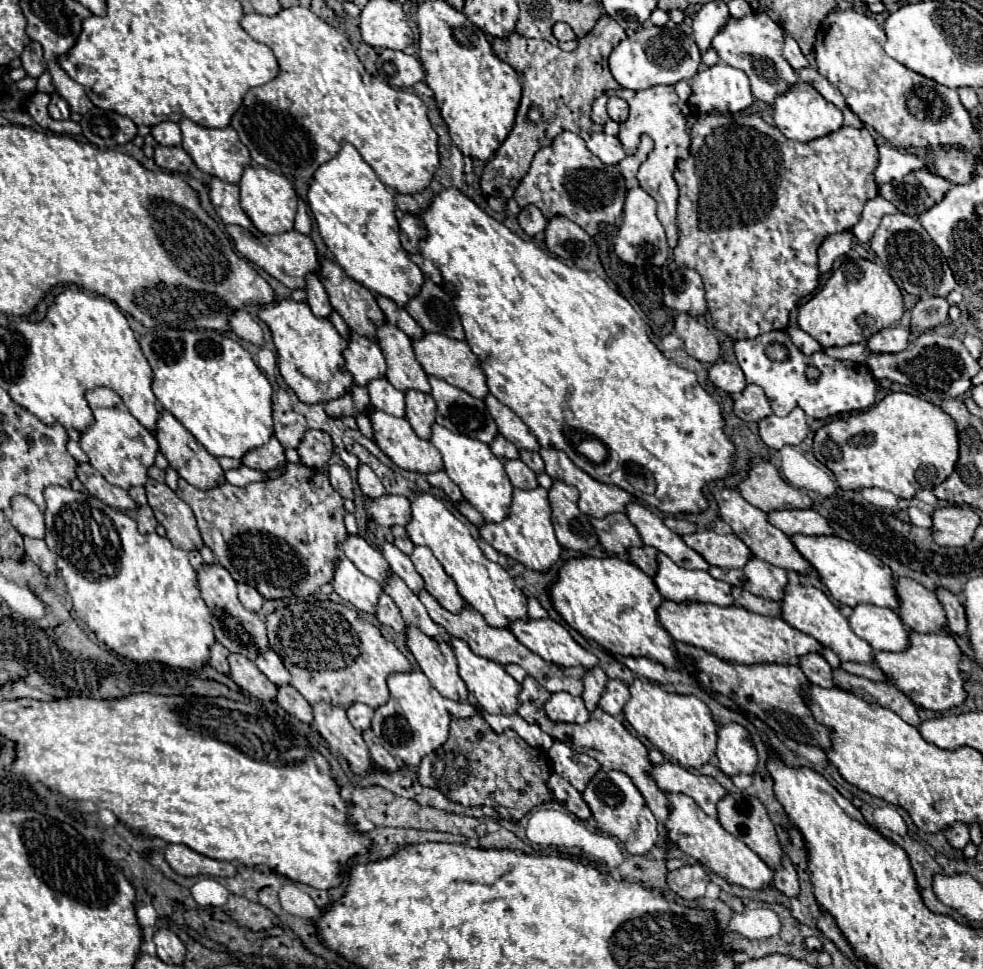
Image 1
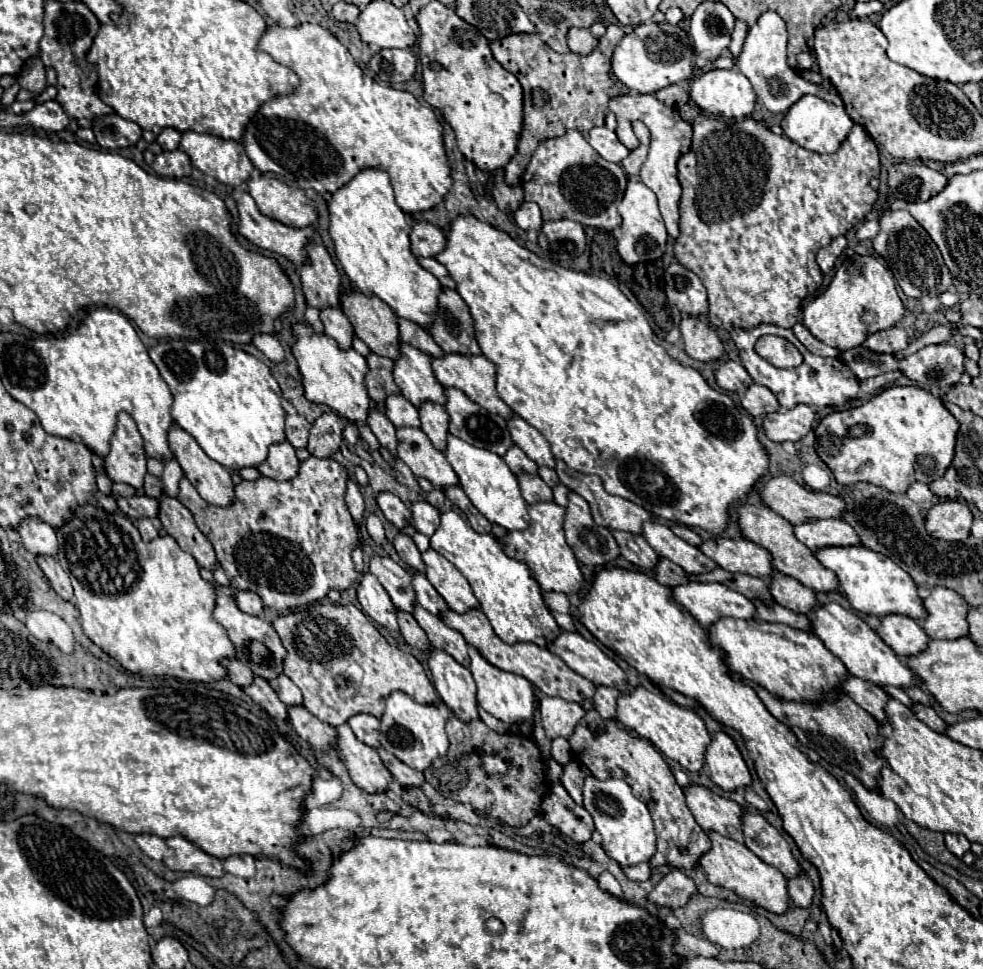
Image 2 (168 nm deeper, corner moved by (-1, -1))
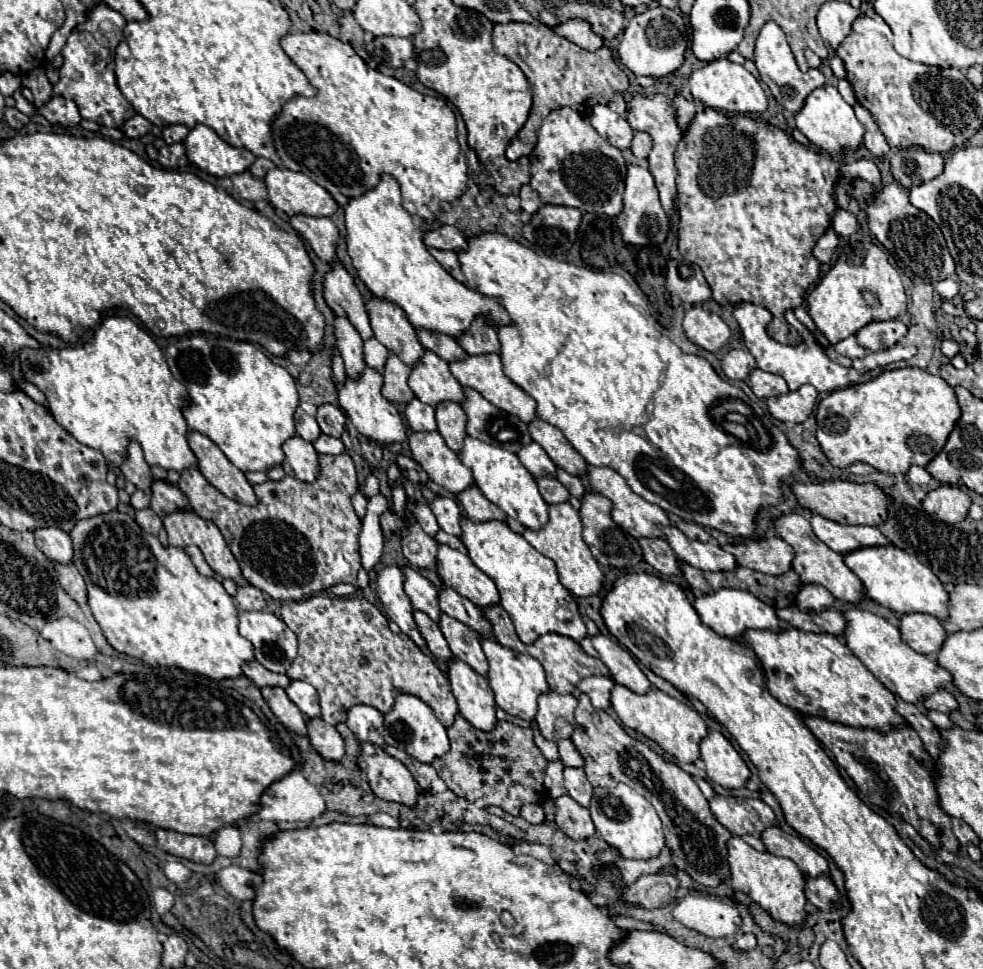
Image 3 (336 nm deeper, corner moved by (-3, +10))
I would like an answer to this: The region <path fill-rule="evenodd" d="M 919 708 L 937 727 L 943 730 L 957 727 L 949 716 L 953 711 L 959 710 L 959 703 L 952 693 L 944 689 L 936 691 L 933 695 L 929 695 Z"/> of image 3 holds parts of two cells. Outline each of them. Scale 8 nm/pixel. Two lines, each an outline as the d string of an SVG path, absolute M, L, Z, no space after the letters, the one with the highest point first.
M944 689L929 695L922 705L926 710L941 711L946 715L959 710L959 703L954 698L954 695Z
M920 705L919 708L932 720L932 723L935 723L937 727L942 728L943 730L957 727L954 720L951 719L949 715L946 715L946 713L942 713L941 711L926 710L923 705Z

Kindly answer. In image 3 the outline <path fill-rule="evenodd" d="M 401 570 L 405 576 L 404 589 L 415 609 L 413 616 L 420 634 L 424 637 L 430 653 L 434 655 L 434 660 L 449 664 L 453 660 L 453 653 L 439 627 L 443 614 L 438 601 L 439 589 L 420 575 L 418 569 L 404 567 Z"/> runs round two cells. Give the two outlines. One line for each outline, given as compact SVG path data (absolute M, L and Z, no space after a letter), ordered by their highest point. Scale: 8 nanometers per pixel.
M404 567L401 570L405 576L404 589L412 602L413 609L424 612L432 621L439 623L443 614L438 601L439 589L420 575L418 569Z
M415 610L413 616L430 653L434 655L434 660L449 664L453 660L453 653L450 651L450 646L440 630L439 623L432 621L422 611Z

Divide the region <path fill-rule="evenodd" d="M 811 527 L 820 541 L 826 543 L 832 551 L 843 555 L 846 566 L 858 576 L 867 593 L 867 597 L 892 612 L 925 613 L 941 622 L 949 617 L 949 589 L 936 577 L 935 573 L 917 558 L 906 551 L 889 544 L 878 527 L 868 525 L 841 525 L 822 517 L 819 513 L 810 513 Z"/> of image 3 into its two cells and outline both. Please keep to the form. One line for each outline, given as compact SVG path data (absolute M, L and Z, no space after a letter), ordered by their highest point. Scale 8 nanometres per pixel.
M810 513L809 520L816 537L840 555L848 555L848 553L853 553L864 547L889 545L889 539L878 527L841 525L836 521L822 517L819 513Z
M889 544L882 547L864 547L848 555L843 555L846 566L858 576L867 593L867 597L892 612L925 613L941 622L949 617L949 589L936 577L935 573L917 558L906 551Z

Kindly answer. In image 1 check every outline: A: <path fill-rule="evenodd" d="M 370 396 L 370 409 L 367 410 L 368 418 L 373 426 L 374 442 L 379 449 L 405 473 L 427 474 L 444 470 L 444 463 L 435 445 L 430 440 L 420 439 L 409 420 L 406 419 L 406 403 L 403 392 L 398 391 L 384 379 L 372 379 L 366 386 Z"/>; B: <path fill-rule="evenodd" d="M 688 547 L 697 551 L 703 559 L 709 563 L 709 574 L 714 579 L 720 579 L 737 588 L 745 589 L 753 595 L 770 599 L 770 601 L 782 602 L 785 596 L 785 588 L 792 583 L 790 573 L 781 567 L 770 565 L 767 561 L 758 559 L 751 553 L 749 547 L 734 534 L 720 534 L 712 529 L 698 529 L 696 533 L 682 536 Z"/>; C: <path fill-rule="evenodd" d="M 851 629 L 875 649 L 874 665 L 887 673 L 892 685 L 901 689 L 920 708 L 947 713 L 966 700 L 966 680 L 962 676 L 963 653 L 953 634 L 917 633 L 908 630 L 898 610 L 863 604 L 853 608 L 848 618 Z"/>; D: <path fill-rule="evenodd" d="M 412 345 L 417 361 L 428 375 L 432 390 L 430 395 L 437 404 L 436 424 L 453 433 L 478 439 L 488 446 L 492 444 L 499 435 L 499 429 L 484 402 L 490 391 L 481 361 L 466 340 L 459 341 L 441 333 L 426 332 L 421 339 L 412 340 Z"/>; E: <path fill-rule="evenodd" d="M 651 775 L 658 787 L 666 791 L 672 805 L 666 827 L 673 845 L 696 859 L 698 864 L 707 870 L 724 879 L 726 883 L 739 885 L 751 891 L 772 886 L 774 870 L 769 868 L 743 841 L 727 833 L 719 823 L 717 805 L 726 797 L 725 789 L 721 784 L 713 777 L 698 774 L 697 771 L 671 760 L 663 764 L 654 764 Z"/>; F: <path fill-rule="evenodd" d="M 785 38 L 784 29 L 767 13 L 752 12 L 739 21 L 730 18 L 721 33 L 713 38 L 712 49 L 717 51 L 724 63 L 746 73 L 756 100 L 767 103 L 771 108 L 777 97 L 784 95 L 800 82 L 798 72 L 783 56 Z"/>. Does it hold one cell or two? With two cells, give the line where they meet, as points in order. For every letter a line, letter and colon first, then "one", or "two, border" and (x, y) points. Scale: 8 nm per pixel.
A: two, border (371, 407), (388, 413), (405, 418)
B: two, border (754, 556), (743, 568), (710, 566)
C: two, border (910, 630), (909, 645), (906, 649), (897, 651), (878, 650), (876, 652)
D: two, border (428, 376), (438, 376), (472, 396), (483, 400)
E: two, border (666, 793), (681, 792), (690, 796), (712, 818), (717, 819)
F: one

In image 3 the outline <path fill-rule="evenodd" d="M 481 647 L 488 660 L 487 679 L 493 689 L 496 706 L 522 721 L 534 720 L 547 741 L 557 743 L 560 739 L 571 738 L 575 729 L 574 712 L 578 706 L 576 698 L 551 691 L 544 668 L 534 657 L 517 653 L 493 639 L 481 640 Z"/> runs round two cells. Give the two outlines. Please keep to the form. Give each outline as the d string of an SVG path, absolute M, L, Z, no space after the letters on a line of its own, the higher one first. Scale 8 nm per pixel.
M493 639L481 640L481 647L488 660L487 679L489 686L493 689L496 706L503 709L508 715L518 717L522 721L531 722L534 720L538 710L538 697L551 690L541 663L534 657L517 653Z
M549 691L537 699L538 710L534 721L544 739L557 743L560 739L568 739L575 729L574 712L578 701L571 694Z

